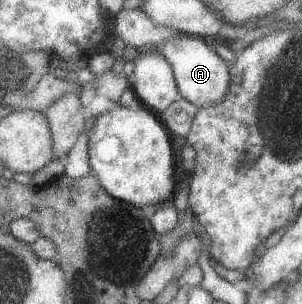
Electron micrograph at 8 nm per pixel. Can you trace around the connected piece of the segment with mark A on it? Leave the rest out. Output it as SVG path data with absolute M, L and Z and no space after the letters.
M177 34L153 45L153 50L165 58L169 64L177 87L179 98L191 102L195 108L213 106L221 102L227 94L230 78L226 62L219 57L213 47L207 45L200 37Z

